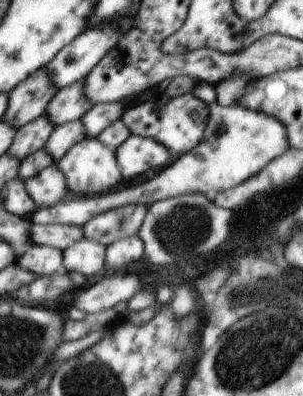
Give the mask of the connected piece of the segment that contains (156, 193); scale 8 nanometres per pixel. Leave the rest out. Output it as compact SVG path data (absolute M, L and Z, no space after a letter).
M201 83L192 89L194 95L209 95L211 117L207 129L200 143L190 152L182 154L172 161L167 168L162 169L152 179L146 179L138 185L127 186L121 184L107 192L98 195L80 196L66 195L62 201L47 208L37 208L30 216L33 223L60 224L80 227L92 217L123 205L154 204L155 201L171 197L186 196L191 193L218 193L224 189L232 189L246 181L248 177L256 175L264 165L270 163L280 153L287 151L287 128L283 122L276 121L275 117L256 110L244 109L244 106L221 106L211 95L212 87Z

